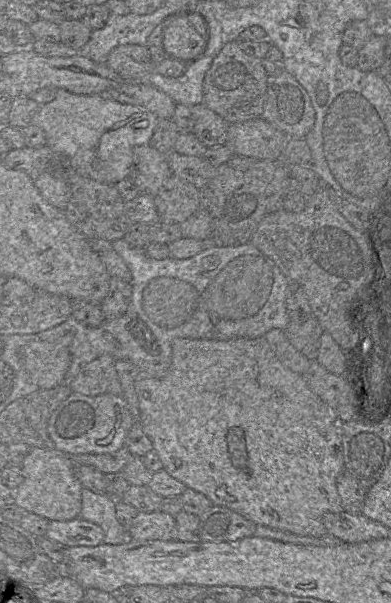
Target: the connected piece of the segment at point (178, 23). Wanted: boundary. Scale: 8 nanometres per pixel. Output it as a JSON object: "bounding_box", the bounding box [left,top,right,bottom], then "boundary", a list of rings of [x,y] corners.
{"bounding_box":[164,18,203,59],"boundary":[[[177,18],[166,25],[164,45],[169,55],[182,59],[194,59],[203,49],[203,39],[190,22]]]}

